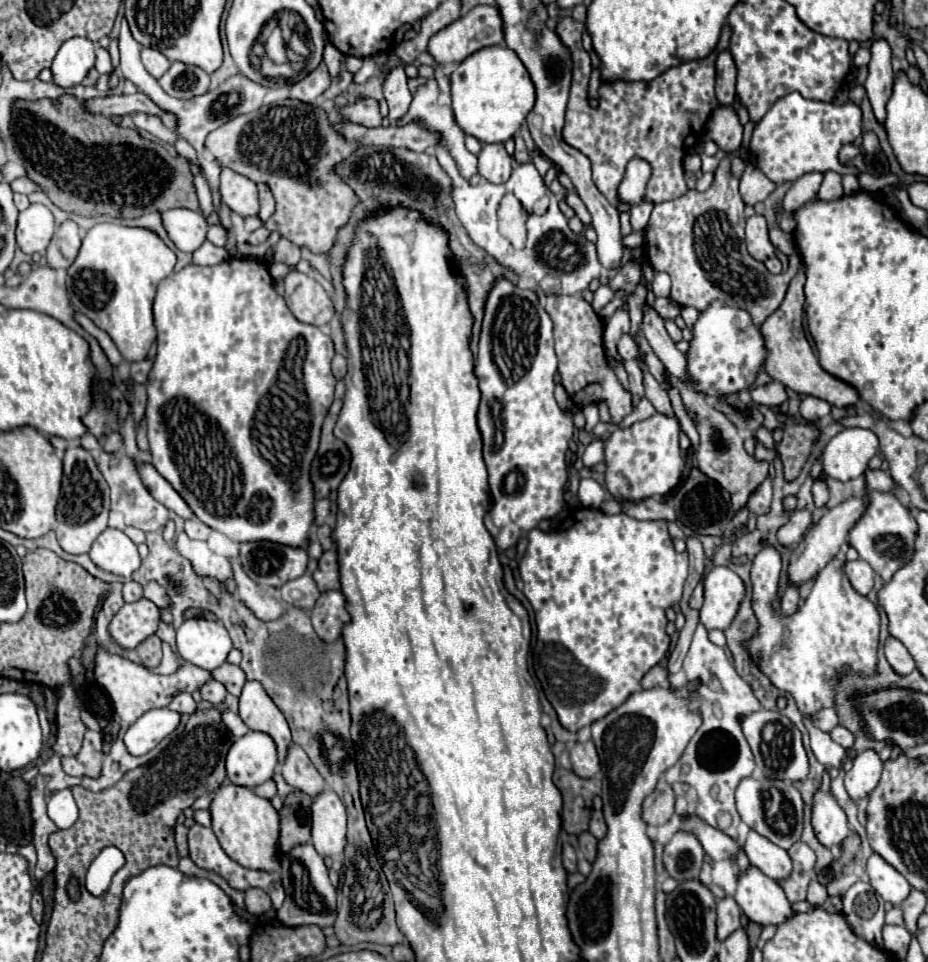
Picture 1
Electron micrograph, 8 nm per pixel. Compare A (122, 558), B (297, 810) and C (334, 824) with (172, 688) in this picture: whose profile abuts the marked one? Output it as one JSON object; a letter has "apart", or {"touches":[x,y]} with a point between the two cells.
{"A":"apart","B":"apart","C":"apart"}

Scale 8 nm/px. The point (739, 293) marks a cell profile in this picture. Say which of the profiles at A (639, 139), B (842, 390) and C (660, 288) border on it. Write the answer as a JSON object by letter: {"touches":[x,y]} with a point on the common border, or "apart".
{"A":{"touches":[673,198]},"B":{"touches":[779,306]},"C":{"touches":[670,280]}}

